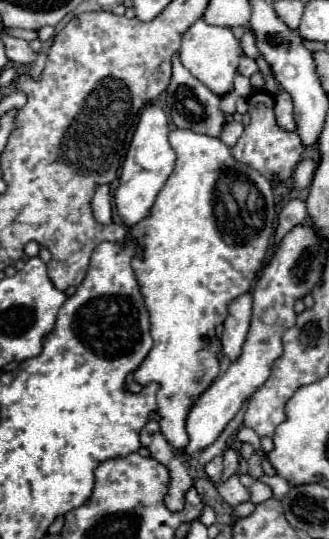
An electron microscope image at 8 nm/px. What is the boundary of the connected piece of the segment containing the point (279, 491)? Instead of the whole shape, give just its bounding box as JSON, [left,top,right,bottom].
[259,474,291,500]

